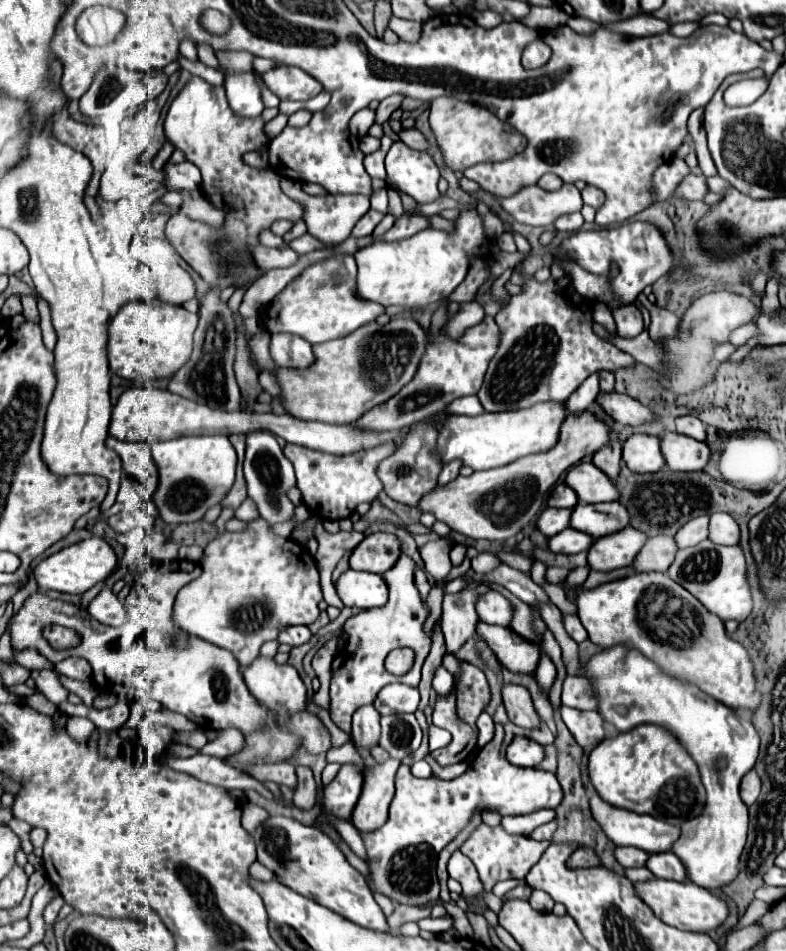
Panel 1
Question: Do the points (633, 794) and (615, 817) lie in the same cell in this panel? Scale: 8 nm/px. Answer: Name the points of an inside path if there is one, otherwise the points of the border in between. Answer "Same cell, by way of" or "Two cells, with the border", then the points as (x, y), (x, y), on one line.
Two cells, with the border (595, 792), (611, 806), (624, 808), (639, 814), (649, 814), (649, 816), (663, 820), (667, 824), (680, 827)

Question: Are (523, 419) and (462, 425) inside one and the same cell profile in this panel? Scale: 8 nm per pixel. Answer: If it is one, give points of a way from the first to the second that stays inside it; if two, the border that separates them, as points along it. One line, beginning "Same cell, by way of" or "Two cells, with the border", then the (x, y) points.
Same cell, by way of (493, 434)

